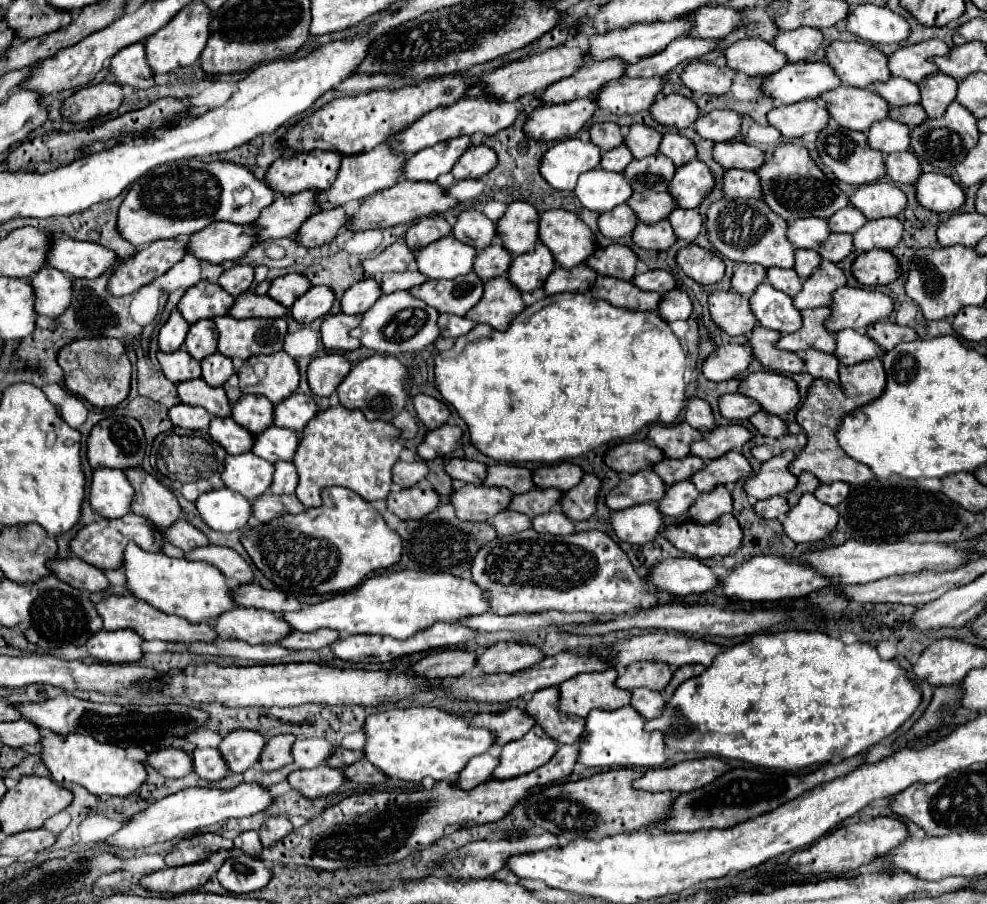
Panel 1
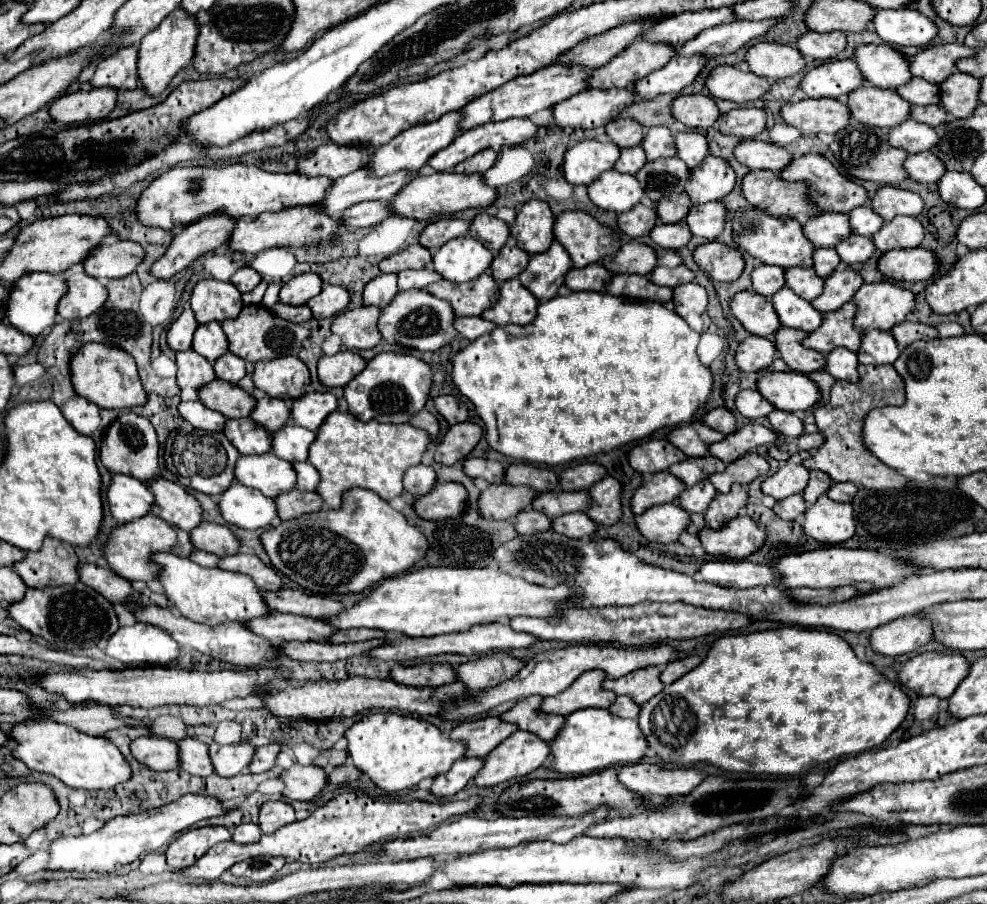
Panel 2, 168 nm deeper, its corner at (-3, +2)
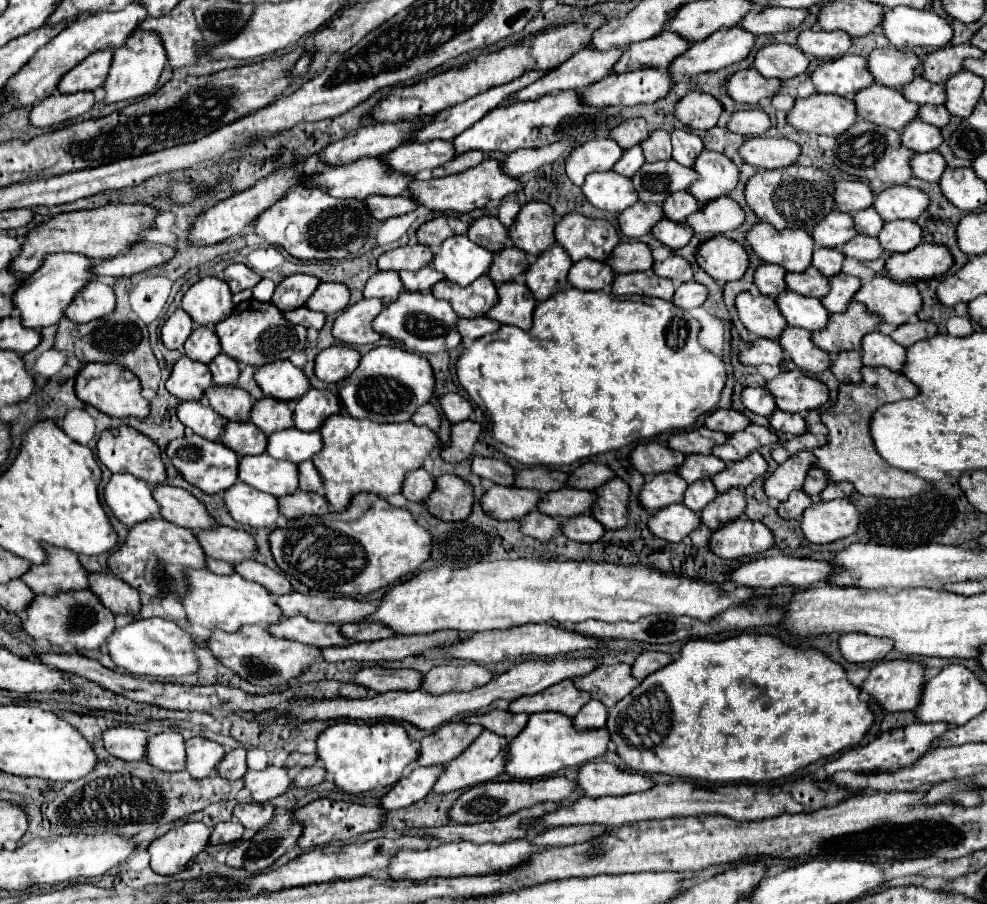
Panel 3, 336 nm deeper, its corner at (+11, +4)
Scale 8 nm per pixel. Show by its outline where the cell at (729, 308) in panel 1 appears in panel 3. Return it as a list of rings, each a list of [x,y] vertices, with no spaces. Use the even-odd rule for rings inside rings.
[[[741,292],[735,298],[735,308],[743,326],[755,336],[777,340],[787,326],[771,296]]]

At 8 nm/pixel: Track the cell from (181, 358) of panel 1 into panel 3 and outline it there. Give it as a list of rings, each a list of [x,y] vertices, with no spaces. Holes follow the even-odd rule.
[[[187,356],[179,358],[165,382],[167,390],[179,400],[201,400],[203,392],[213,384],[211,372],[203,362],[195,362]]]

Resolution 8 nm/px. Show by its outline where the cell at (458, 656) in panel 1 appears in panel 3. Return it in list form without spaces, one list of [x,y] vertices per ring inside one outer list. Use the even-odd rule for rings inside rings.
[[[369,666],[363,668],[353,682],[379,694],[389,690],[417,690],[423,684],[423,674],[417,670],[391,670],[381,666]]]

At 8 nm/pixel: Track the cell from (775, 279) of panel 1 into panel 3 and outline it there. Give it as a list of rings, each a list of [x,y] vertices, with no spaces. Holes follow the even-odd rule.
[[[809,266],[805,272],[799,274],[785,274],[787,288],[793,292],[799,292],[803,296],[823,298],[829,292],[829,278],[819,274],[813,266]]]

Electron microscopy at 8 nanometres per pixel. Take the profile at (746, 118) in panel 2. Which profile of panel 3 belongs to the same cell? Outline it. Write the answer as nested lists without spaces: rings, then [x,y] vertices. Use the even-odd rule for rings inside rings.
[[[761,108],[733,112],[731,120],[727,122],[729,132],[737,132],[741,136],[761,136],[769,126],[769,116]]]

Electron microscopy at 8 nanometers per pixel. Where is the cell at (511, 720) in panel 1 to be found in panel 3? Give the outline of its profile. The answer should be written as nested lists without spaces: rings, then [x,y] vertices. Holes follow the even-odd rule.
[[[447,722],[437,728],[433,734],[427,734],[421,740],[421,754],[417,758],[417,766],[435,766],[435,764],[449,764],[461,752],[469,748],[469,744],[485,730],[479,724],[465,724],[463,734],[455,734],[459,724]]]

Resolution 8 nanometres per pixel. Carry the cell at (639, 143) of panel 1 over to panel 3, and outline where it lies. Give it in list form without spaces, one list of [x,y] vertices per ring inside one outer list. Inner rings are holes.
[[[653,130],[643,142],[641,142],[643,154],[647,162],[657,160],[669,160],[671,158],[671,140],[665,130]]]

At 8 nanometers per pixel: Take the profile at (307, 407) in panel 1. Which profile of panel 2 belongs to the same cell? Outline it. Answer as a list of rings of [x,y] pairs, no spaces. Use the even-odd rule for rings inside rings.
[[[309,392],[291,404],[291,416],[295,424],[317,430],[323,420],[337,410],[337,398],[331,392]]]

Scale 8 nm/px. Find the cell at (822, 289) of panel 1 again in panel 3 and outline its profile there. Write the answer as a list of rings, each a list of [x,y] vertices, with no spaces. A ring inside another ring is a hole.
[[[847,274],[833,276],[829,278],[829,294],[821,298],[821,304],[825,304],[825,308],[829,308],[831,314],[843,312],[859,288],[861,280],[857,276],[847,276]]]

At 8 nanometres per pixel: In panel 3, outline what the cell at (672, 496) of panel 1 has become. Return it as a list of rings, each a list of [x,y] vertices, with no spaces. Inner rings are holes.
[[[697,480],[693,484],[687,486],[685,496],[683,496],[683,504],[687,504],[689,510],[703,510],[713,498],[717,496],[715,486],[711,484],[711,480]]]

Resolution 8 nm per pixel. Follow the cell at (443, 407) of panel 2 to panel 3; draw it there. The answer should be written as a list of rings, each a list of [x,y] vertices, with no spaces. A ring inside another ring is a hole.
[[[445,394],[445,396],[441,396],[439,406],[441,406],[443,414],[447,416],[447,420],[451,424],[469,418],[469,414],[471,414],[471,404],[469,404],[469,412],[467,412],[467,400],[461,394]]]

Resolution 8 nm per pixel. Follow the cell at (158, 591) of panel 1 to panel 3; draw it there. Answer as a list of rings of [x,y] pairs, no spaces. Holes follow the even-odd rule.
[[[189,570],[189,592],[179,598],[185,608],[189,624],[199,624],[209,630],[219,628],[235,632],[245,624],[275,624],[281,620],[281,610],[275,604],[275,596],[261,584],[249,582],[239,574],[219,576],[209,570]]]

